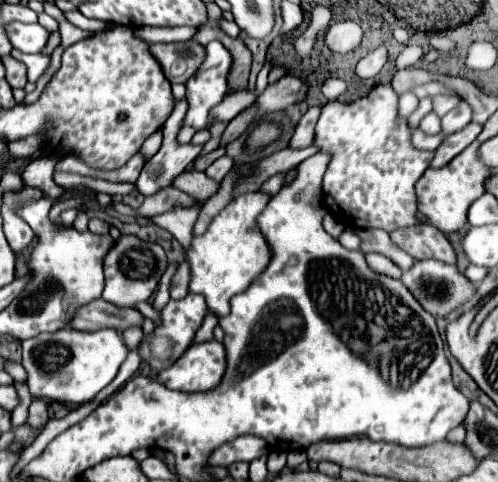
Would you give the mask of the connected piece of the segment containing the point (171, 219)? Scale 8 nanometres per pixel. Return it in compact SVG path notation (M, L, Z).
M207 200L200 201L196 207L188 209L174 209L151 220L155 225L168 230L184 248L189 248L194 224L206 202Z

